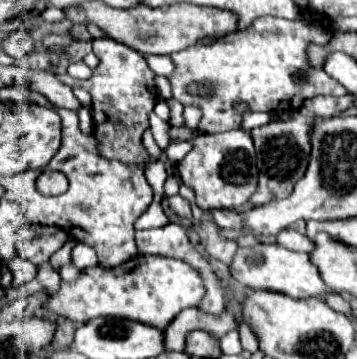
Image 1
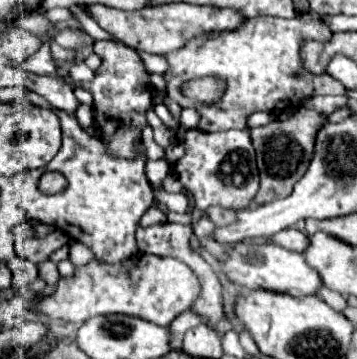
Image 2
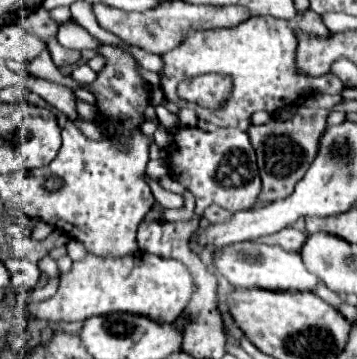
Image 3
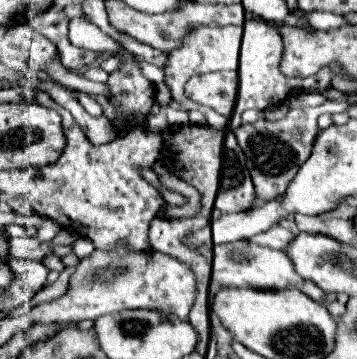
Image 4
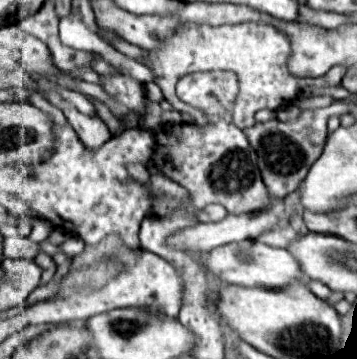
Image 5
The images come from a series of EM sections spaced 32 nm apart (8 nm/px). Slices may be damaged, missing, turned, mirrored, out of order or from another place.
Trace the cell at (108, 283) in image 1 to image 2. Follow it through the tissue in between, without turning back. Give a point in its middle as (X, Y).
(158, 289)

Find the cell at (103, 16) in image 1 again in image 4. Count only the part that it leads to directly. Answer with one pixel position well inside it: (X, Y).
(165, 32)

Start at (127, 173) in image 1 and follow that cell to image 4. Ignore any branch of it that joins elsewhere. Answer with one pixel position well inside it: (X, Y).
(100, 188)

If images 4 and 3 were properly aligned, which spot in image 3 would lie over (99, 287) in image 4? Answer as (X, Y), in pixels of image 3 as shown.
(89, 287)

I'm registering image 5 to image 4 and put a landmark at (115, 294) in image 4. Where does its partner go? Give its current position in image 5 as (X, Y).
(104, 294)

